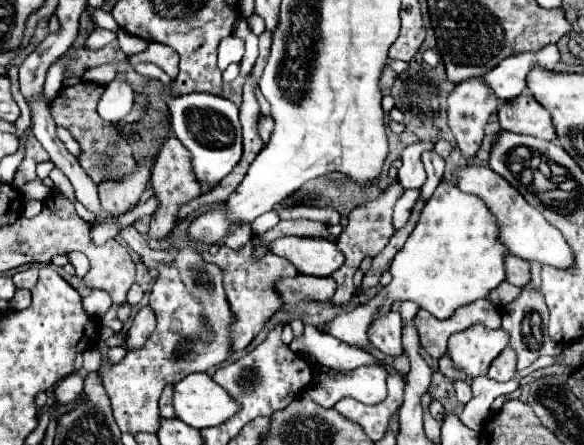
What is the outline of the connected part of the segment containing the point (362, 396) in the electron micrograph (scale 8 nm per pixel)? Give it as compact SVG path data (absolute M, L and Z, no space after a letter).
M314 363L314 377L308 385L308 395L316 405L324 409L332 409L344 397L356 399L364 405L376 405L378 401L382 401L382 397L386 397L386 377L388 371L380 365L364 365L354 371L334 371L330 367L322 367Z

